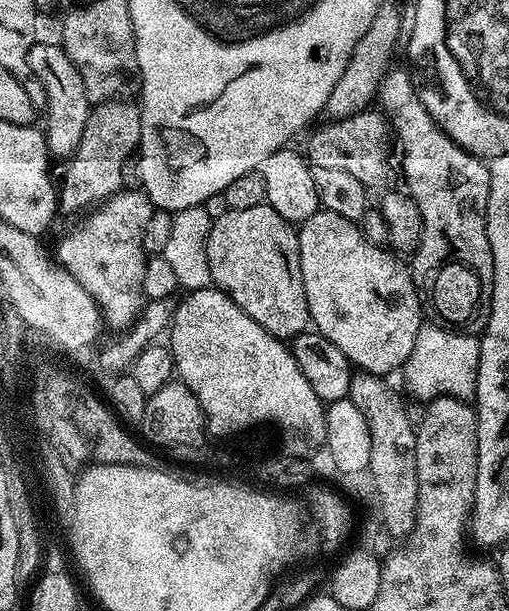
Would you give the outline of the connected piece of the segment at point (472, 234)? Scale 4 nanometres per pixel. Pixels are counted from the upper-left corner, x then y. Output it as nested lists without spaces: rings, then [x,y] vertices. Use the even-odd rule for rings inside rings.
[[[388,69],[387,74],[383,77],[383,82],[379,85],[377,93],[378,105],[381,107],[382,113],[385,115],[386,121],[389,123],[390,129],[393,131],[393,138],[399,141],[399,150],[403,153],[403,182],[406,193],[411,195],[411,199],[417,204],[417,208],[421,208],[421,240],[419,247],[415,249],[415,253],[410,255],[409,269],[411,278],[415,281],[415,288],[419,292],[419,297],[425,307],[426,313],[431,314],[439,326],[455,331],[462,335],[478,335],[480,332],[486,331],[487,321],[491,315],[491,297],[493,296],[493,252],[489,244],[489,236],[487,235],[487,201],[489,200],[489,188],[491,187],[491,171],[488,163],[484,159],[478,158],[476,154],[461,147],[435,122],[433,116],[425,108],[425,104],[419,99],[419,91],[415,89],[415,83],[412,75],[407,74],[403,70]]]

